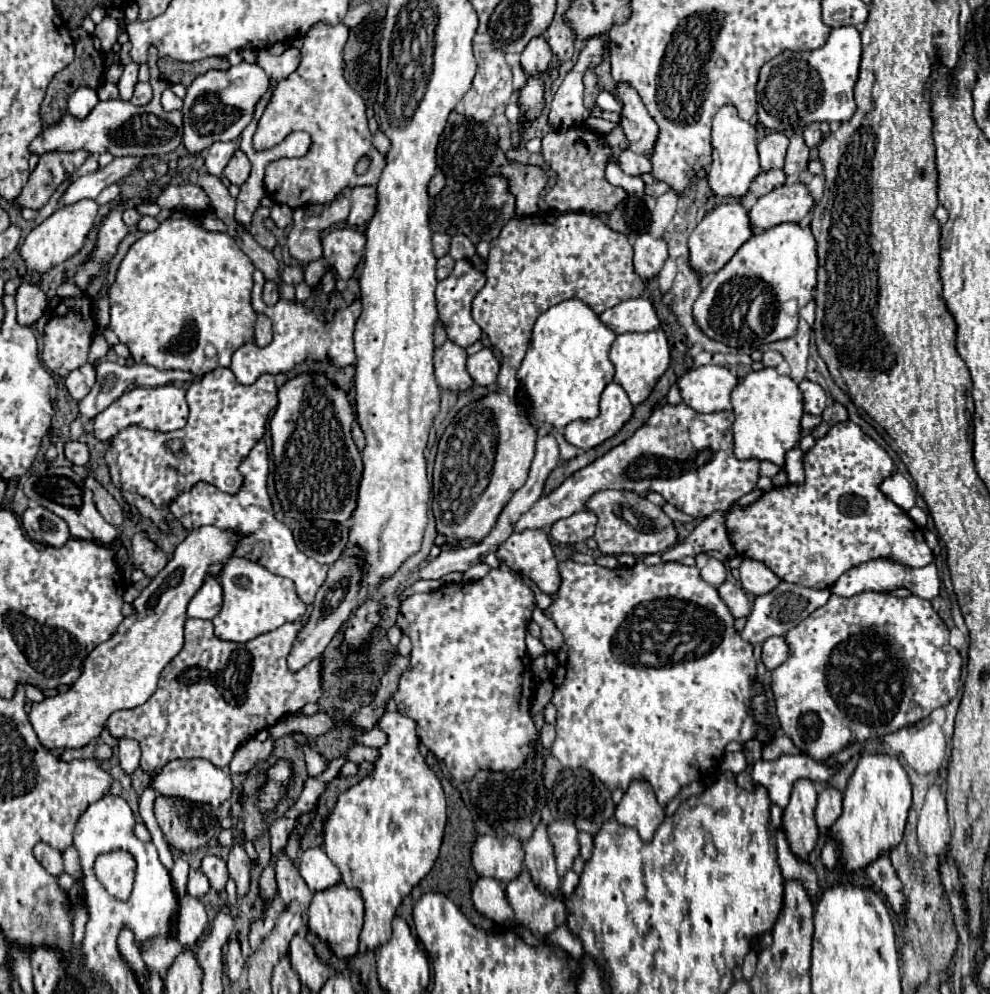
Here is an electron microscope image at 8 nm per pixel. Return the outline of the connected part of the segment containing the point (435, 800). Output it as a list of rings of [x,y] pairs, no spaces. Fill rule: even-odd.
[[[385,710],[379,720],[379,726],[389,740],[385,746],[379,748],[381,756],[375,762],[375,770],[339,796],[331,816],[325,822],[325,852],[331,862],[341,870],[343,884],[347,888],[357,888],[365,904],[365,924],[359,940],[365,944],[367,950],[377,950],[381,944],[389,942],[391,920],[395,916],[395,910],[401,900],[433,868],[447,820],[443,788],[417,750],[419,738],[415,732],[415,722],[397,710]]]

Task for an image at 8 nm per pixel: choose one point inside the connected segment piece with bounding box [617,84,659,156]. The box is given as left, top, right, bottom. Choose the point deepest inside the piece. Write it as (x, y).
(641, 131)

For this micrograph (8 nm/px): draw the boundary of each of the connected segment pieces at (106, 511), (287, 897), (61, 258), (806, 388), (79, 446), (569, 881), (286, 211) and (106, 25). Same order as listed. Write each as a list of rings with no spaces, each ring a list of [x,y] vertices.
[[[89,476],[89,478],[85,480],[85,484],[93,490],[93,500],[95,500],[97,510],[101,512],[101,516],[103,516],[109,524],[119,526],[119,524],[123,522],[123,510],[121,510],[121,506],[117,504],[117,500],[115,500],[93,476]]]
[[[285,852],[277,854],[277,890],[285,904],[297,902],[301,910],[309,908],[311,902],[311,890],[307,888],[305,880],[301,880],[301,874],[293,866],[293,862],[287,858]]]
[[[85,198],[85,200],[79,200],[77,204],[59,208],[43,224],[35,226],[31,230],[31,234],[25,238],[25,242],[21,244],[21,248],[19,248],[19,256],[23,258],[27,270],[43,274],[43,272],[49,272],[53,266],[63,264],[71,256],[75,256],[83,248],[85,236],[93,226],[97,210],[99,210],[99,206],[95,204],[95,200]]]
[[[803,380],[799,384],[799,390],[803,392],[803,402],[805,402],[805,412],[809,414],[821,414],[825,410],[825,390],[811,380]]]
[[[69,440],[64,448],[65,457],[74,465],[83,466],[89,461],[89,449],[83,442]]]
[[[570,869],[562,879],[562,892],[565,897],[569,897],[579,883],[579,875]]]
[[[274,203],[271,208],[270,218],[279,228],[285,228],[292,222],[292,209],[286,205]]]
[[[109,16],[103,18],[101,24],[97,24],[95,32],[93,32],[93,40],[95,40],[95,46],[99,46],[103,52],[109,52],[111,46],[117,42],[117,34],[119,34],[119,28],[117,28],[117,22]]]

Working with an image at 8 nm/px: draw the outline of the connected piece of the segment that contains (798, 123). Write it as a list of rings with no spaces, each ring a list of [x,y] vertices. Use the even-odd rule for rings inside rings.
[[[855,26],[833,28],[827,44],[811,52],[781,52],[769,60],[757,80],[759,122],[775,132],[801,130],[815,122],[847,122],[855,114],[853,86],[859,78],[861,36]]]

